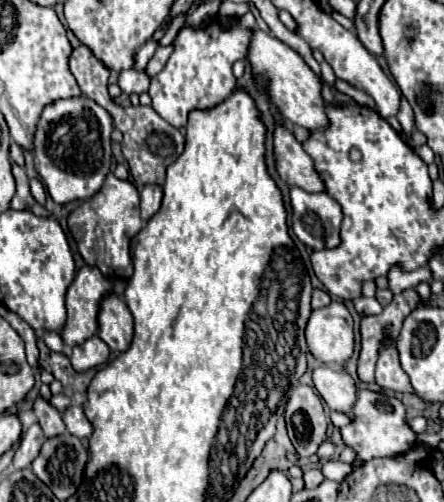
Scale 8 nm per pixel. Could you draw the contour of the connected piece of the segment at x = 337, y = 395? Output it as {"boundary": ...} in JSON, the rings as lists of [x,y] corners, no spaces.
{"boundary":[[[321,366],[313,372],[313,382],[331,410],[351,414],[357,400],[357,388],[347,372],[331,366]]]}

